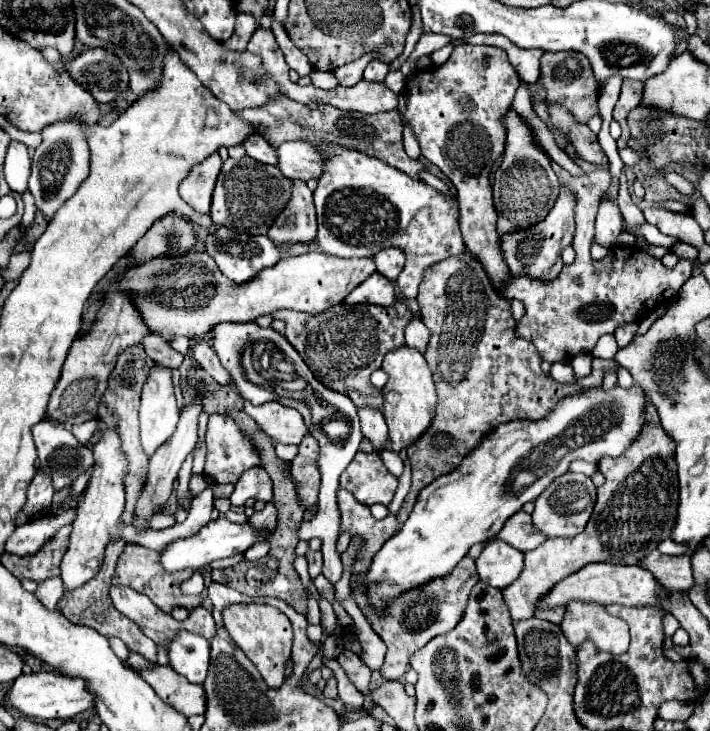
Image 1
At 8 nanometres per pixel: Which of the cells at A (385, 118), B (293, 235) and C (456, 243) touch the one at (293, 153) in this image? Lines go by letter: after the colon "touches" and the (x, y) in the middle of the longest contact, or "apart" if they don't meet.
A: touches (291, 140)
B: touches (298, 178)
C: touches (320, 156)

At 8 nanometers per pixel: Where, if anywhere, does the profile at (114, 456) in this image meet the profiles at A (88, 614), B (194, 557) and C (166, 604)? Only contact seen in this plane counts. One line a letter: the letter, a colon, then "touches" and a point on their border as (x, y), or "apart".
A: touches (100, 565)
B: touches (188, 535)
C: touches (143, 546)

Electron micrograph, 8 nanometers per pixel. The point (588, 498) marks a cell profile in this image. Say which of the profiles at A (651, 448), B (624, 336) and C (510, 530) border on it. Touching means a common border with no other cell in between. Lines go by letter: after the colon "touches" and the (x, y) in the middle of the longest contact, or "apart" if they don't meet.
A: touches (584, 527)
B: apart
C: touches (535, 527)

